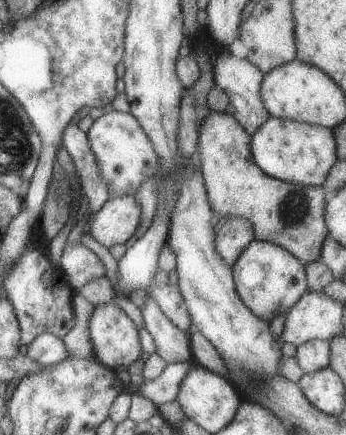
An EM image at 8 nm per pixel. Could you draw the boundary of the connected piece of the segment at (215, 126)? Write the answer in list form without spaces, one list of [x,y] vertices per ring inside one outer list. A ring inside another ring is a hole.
[[[210,112],[203,122],[198,123],[196,151],[203,176],[203,186],[215,218],[239,216],[249,220],[249,224],[253,226],[254,238],[284,248],[303,265],[319,258],[321,242],[328,235],[324,219],[326,198],[323,187],[301,186],[267,176],[253,160],[249,134],[239,126],[231,112]]]

